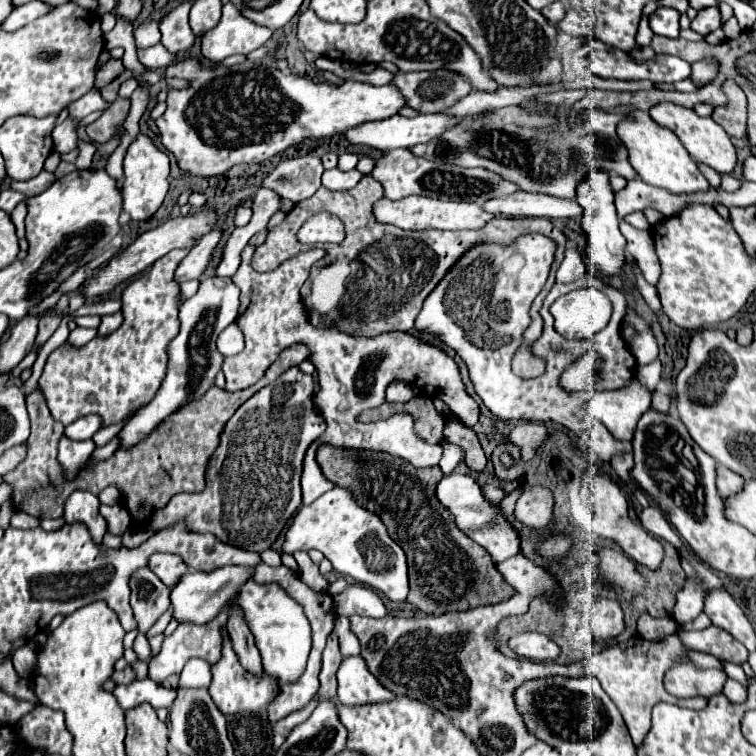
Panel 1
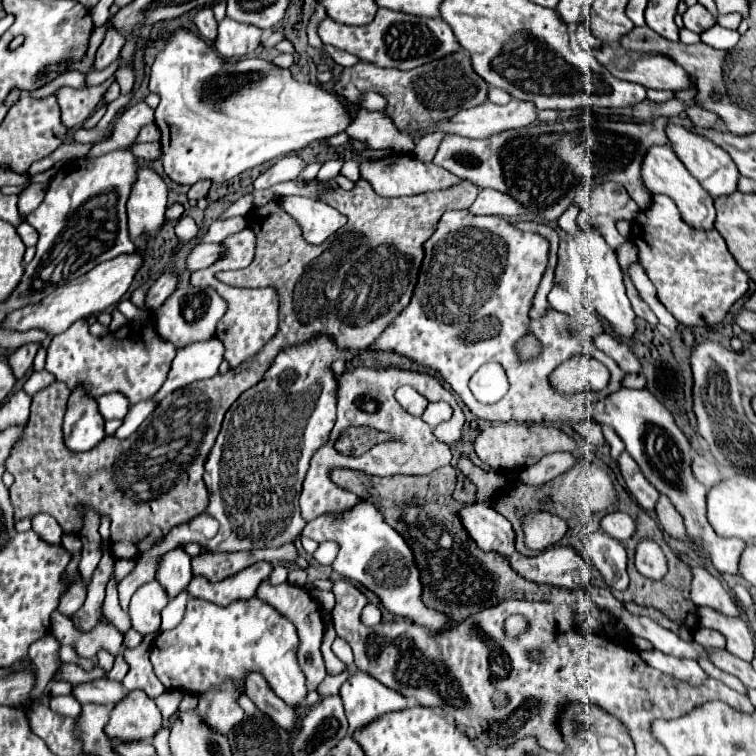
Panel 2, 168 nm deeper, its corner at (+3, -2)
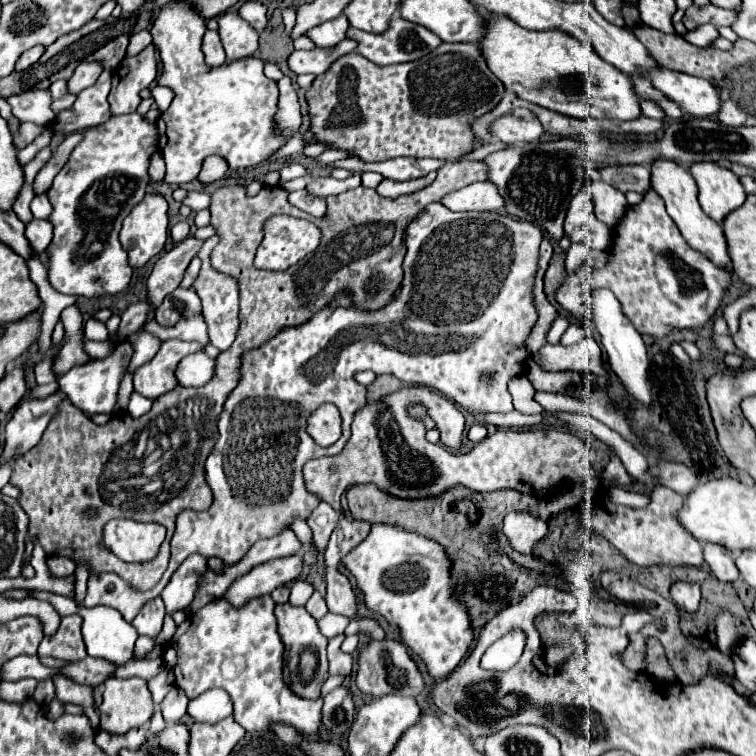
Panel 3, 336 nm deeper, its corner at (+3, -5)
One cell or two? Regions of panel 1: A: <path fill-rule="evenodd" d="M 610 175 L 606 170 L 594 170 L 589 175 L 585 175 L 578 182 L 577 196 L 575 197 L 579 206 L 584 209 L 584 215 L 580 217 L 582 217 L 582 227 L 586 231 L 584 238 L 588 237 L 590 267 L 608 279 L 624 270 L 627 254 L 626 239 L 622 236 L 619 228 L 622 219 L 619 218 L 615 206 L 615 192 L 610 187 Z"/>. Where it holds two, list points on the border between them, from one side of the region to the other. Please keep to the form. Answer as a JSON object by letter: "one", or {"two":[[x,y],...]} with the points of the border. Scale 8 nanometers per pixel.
{"A":"one"}

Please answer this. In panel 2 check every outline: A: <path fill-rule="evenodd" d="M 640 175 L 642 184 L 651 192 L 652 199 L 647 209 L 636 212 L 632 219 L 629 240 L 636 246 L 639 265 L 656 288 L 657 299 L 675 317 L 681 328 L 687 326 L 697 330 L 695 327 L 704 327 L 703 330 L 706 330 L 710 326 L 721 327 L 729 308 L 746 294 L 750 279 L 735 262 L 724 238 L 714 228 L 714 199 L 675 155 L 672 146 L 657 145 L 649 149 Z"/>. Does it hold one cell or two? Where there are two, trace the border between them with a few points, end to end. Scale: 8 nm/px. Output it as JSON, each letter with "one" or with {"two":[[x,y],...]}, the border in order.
{"A":{"two":[[652,195],[662,193],[668,196],[680,217],[688,225],[694,228],[713,228]]}}

